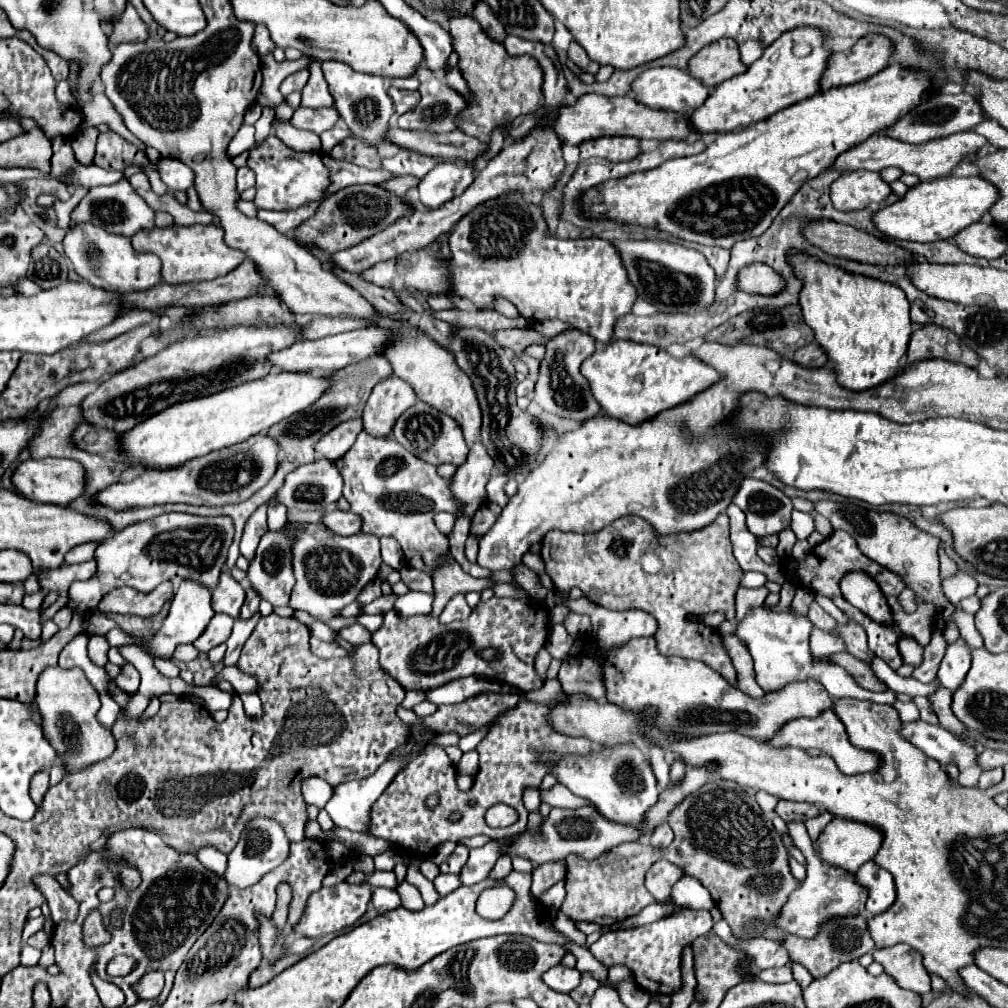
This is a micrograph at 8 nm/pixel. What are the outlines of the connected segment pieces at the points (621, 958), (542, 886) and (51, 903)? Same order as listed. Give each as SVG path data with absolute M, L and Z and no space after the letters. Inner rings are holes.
M680 909L672 915L634 929L608 931L592 945L592 955L604 963L604 967L626 965L634 975L636 983L649 993L678 993L682 987L682 951L700 935L712 929L710 913L696 909Z
M546 863L536 867L532 871L532 893L540 897L544 891L548 891L560 879L564 879L564 873L566 873L564 863Z
M40 875L34 879L38 889L42 889L44 897L48 899L48 907L52 913L54 923L62 923L62 921L74 921L78 915L78 907L76 901L60 887L60 883L50 877L50 875Z

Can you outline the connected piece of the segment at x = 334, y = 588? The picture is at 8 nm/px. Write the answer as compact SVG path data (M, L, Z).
M308 523L304 531L298 533L292 553L296 585L292 589L288 607L294 611L306 611L324 623L338 617L338 613L346 605L356 601L364 585L376 579L382 563L380 539L376 535L356 533L350 537L342 537L322 523Z

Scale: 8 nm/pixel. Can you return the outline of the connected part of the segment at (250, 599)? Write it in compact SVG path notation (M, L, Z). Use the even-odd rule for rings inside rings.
M246 587L246 601L242 605L240 619L250 619L258 611L258 603L260 603L260 595L256 595L252 587Z

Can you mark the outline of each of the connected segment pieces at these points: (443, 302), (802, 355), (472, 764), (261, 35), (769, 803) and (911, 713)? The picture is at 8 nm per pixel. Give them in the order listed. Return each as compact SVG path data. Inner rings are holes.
M430 295L428 297L428 303L434 311L444 311L444 309L456 309L456 303L450 299L450 297L444 297L444 295Z
M810 343L798 349L792 359L804 367L824 367L828 363L828 355L824 355L824 349L818 347L818 343Z
M476 751L464 753L456 767L458 767L458 773L462 773L462 775L474 775L478 771L478 753Z
M259 24L256 26L252 38L252 47L260 57L274 51L275 44L271 41L269 31L265 25Z
M758 791L758 793L756 793L756 799L758 799L758 805L762 807L762 811L766 811L766 813L770 813L770 811L776 807L776 803L780 801L780 797L770 795L770 793L766 793L766 791Z
M896 701L896 703L894 703L894 707L898 709L898 713L900 713L900 719L902 719L904 723L916 723L916 721L920 721L918 707L916 707L912 701L910 701L910 703Z

